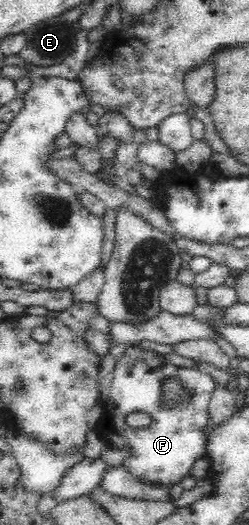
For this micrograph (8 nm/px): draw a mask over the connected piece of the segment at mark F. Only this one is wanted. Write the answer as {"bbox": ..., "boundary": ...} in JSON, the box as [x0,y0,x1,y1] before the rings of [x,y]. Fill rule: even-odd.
{"bbox":[94,345,216,487],"boundary":[[[130,345],[117,359],[110,395],[101,403],[102,415],[94,429],[104,443],[130,453],[122,466],[134,478],[164,487],[180,483],[183,477],[189,475],[194,462],[205,456],[209,436],[216,427],[208,413],[215,385],[210,375],[201,373],[197,368],[187,369],[164,363],[154,351]],[[170,377],[178,378],[190,397],[180,402],[178,407],[166,409],[162,406],[162,381]],[[136,411],[148,413],[152,423],[142,429],[129,427],[125,417]]]}

